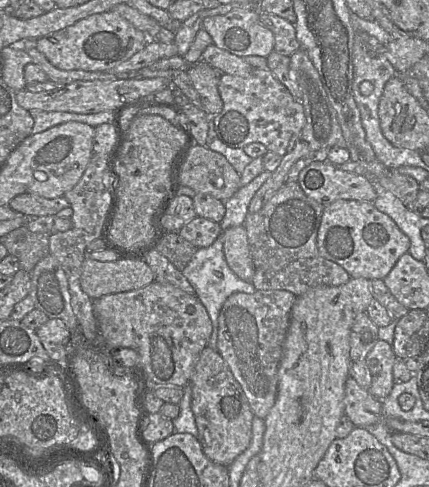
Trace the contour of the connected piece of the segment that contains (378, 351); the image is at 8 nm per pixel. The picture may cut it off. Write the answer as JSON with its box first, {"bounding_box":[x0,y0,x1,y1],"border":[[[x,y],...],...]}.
{"bounding_box":[365,339,397,400],"border":[[[378,339],[365,358],[371,375],[371,385],[367,389],[371,395],[383,400],[386,398],[394,384],[392,369],[397,357],[392,345]]]}

